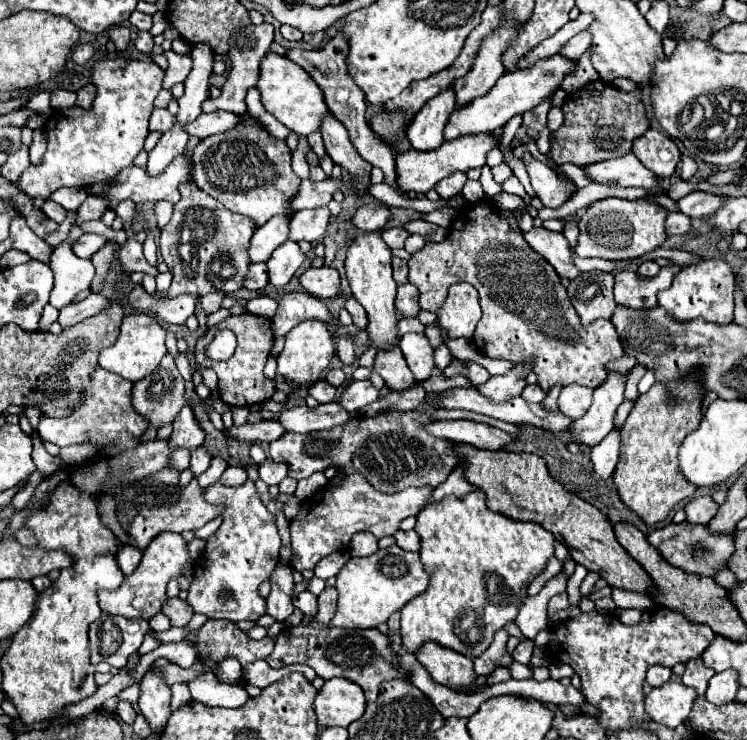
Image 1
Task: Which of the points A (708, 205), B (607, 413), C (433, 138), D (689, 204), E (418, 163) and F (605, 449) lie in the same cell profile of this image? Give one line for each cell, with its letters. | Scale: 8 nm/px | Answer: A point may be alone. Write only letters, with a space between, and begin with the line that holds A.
A D
B
C
E
F

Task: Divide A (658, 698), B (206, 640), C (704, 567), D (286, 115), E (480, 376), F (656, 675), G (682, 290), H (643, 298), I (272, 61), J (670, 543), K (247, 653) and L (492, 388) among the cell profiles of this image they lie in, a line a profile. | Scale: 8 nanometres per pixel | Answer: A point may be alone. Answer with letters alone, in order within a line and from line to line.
A
B K
C J
D I
E
F
G
H
L

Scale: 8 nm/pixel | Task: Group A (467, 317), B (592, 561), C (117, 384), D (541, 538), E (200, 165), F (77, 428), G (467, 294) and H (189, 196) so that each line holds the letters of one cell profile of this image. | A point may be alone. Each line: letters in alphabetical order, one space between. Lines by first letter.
A G
B
C F
D
E
H

